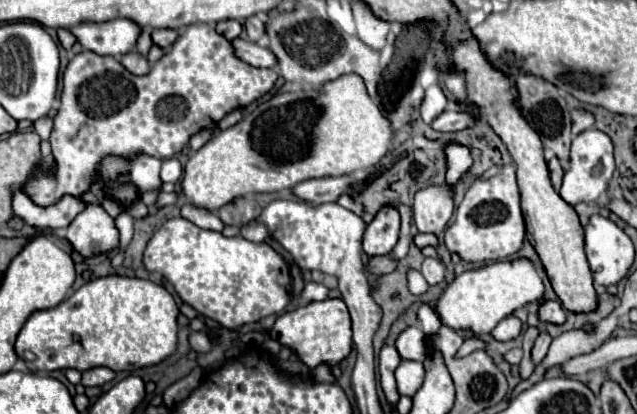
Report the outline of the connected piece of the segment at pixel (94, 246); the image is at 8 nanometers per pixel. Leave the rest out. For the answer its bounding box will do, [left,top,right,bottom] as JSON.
[67,203,117,257]

